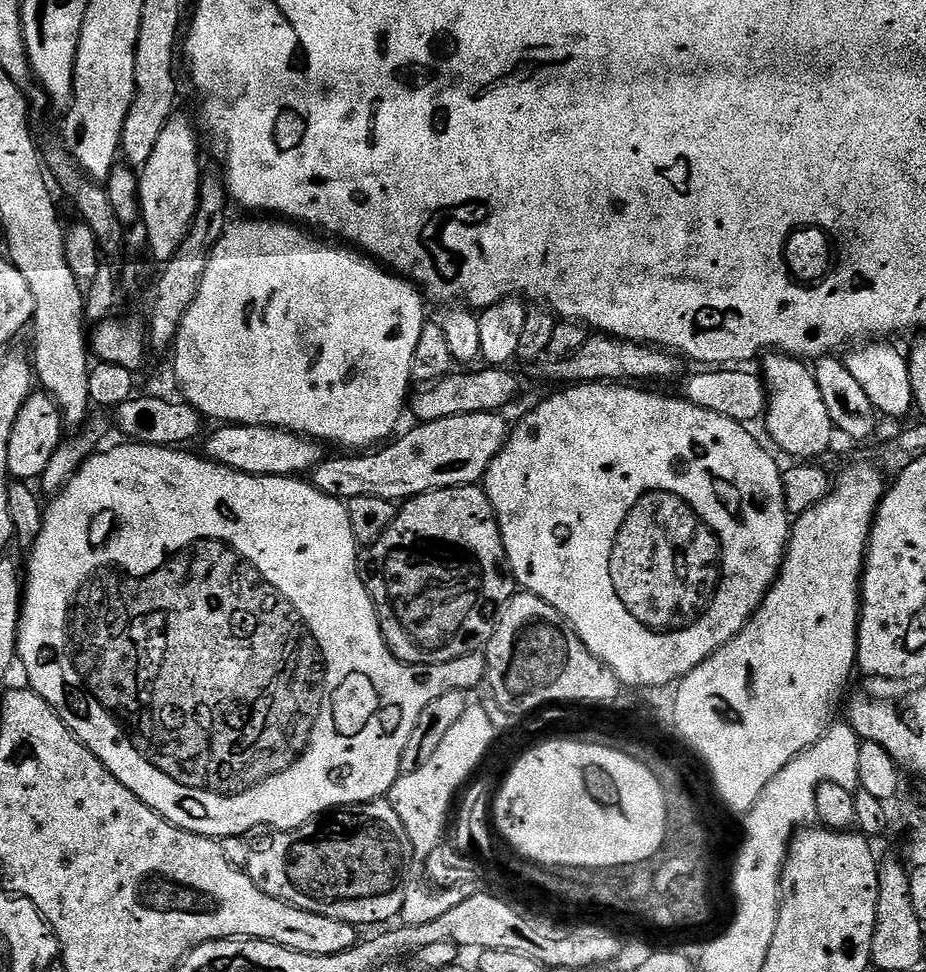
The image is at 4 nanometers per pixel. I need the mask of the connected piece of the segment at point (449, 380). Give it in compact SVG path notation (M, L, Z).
M484 366L481 369L481 372L465 371L468 372L465 376L456 370L432 384L417 387L410 396L410 412L422 424L434 422L438 418L454 418L458 414L503 413L503 408L519 394L520 380L504 366Z

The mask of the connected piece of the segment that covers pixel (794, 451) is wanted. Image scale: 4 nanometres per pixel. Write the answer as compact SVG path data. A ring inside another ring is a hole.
M767 353L762 359L761 377L768 393L764 423L771 440L794 460L814 460L820 457L836 436L830 414L817 388L811 367L797 357L783 353Z

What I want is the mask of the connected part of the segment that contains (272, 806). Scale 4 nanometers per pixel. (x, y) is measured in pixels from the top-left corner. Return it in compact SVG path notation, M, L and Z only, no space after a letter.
M120 443L124 444L110 449L109 452L100 450L89 456L80 465L80 469L68 479L68 483L47 501L42 530L27 553L27 556L29 555L28 568L26 564L26 575L22 580L20 625L16 635L16 655L19 667L24 667L24 672L28 675L27 687L31 688L33 692L37 692L60 715L64 725L79 738L80 743L85 744L104 763L106 770L110 770L110 774L114 774L114 778L118 778L118 782L122 782L122 786L126 786L126 790L133 792L143 804L150 806L159 816L188 832L196 832L200 836L223 838L225 836L244 836L251 828L256 828L255 830L297 828L324 815L325 812L344 808L347 804L365 804L371 800L387 797L394 782L402 774L400 771L402 754L406 750L406 742L410 742L410 734L418 722L418 714L422 714L422 710L426 710L426 706L430 706L430 702L434 702L434 698L442 698L442 694L447 692L467 693L468 688L476 688L479 684L481 687L486 676L483 655L463 656L441 664L407 664L389 650L376 617L374 602L366 590L364 581L360 578L358 545L350 526L352 513L345 501L335 500L322 494L304 478L242 474L238 470L230 470L226 466L215 464L213 460L209 460L203 455L191 456L188 450L181 450L176 446L163 448L149 444Z

